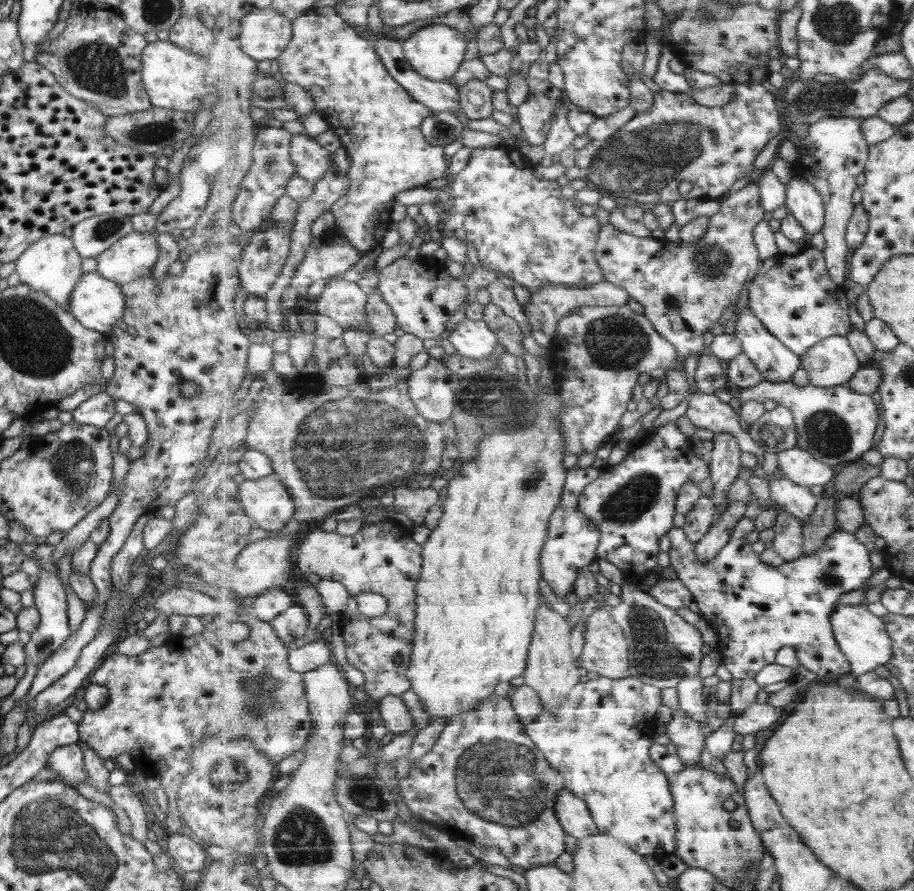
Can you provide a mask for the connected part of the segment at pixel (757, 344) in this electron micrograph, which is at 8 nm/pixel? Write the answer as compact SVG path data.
M747 306L735 319L736 335L742 342L743 353L747 354L753 361L753 364L761 371L765 381L769 382L791 382L795 372L802 368L802 357L787 348L783 341L773 336L771 332L765 328L763 321Z

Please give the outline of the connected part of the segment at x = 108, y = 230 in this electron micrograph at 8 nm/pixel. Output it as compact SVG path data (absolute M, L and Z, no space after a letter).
M111 212L81 220L74 224L71 230L70 239L80 258L95 259L132 228L129 216Z

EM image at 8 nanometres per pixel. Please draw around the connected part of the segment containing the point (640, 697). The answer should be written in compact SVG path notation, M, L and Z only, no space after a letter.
M606 676L584 679L567 695L559 710L544 710L526 725L535 742L564 776L566 787L586 800L601 834L614 836L643 856L665 857L676 849L675 801L666 772L651 758L650 748L657 734L657 710L663 705L662 688L634 676L613 680Z

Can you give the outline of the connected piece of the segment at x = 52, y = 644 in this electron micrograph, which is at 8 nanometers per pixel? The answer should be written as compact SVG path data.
M35 544L35 548L29 557L36 562L38 566L37 580L32 584L31 593L33 593L33 608L37 610L39 622L35 626L35 630L30 632L29 641L22 645L25 662L32 662L36 666L40 666L45 662L52 653L57 650L57 647L71 634L70 623L66 615L66 600L65 588L61 583L61 578L58 576L56 568L51 563L51 554L53 554L54 546L44 544Z

